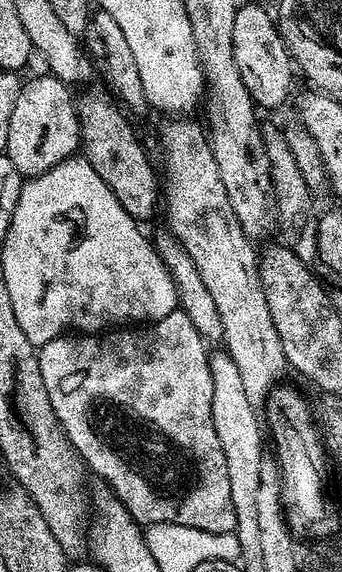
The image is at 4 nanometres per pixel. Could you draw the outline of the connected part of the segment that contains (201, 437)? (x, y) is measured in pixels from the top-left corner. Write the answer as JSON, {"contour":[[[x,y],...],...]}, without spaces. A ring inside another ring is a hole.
{"contour":[[[171,310],[156,322],[140,324],[135,328],[112,328],[107,332],[65,332],[39,347],[38,357],[38,382],[48,394],[59,429],[76,449],[85,467],[90,468],[91,473],[93,470],[100,477],[99,481],[116,493],[135,522],[144,528],[163,522],[177,522],[211,534],[230,534],[235,531],[234,500],[230,500],[226,455],[222,452],[218,432],[214,432],[214,382],[208,364],[210,350],[206,339],[194,328],[194,324],[190,324],[190,316],[186,316],[184,310]],[[108,412],[110,420],[118,414],[120,418],[128,418],[128,422],[136,420],[136,424],[132,424],[132,464],[115,463],[104,458],[103,452],[94,444],[94,424],[100,424],[98,420],[108,418]],[[192,458],[196,461],[196,487],[181,502],[156,498],[148,478],[156,486],[176,486],[179,482],[188,482],[192,478]]]}

